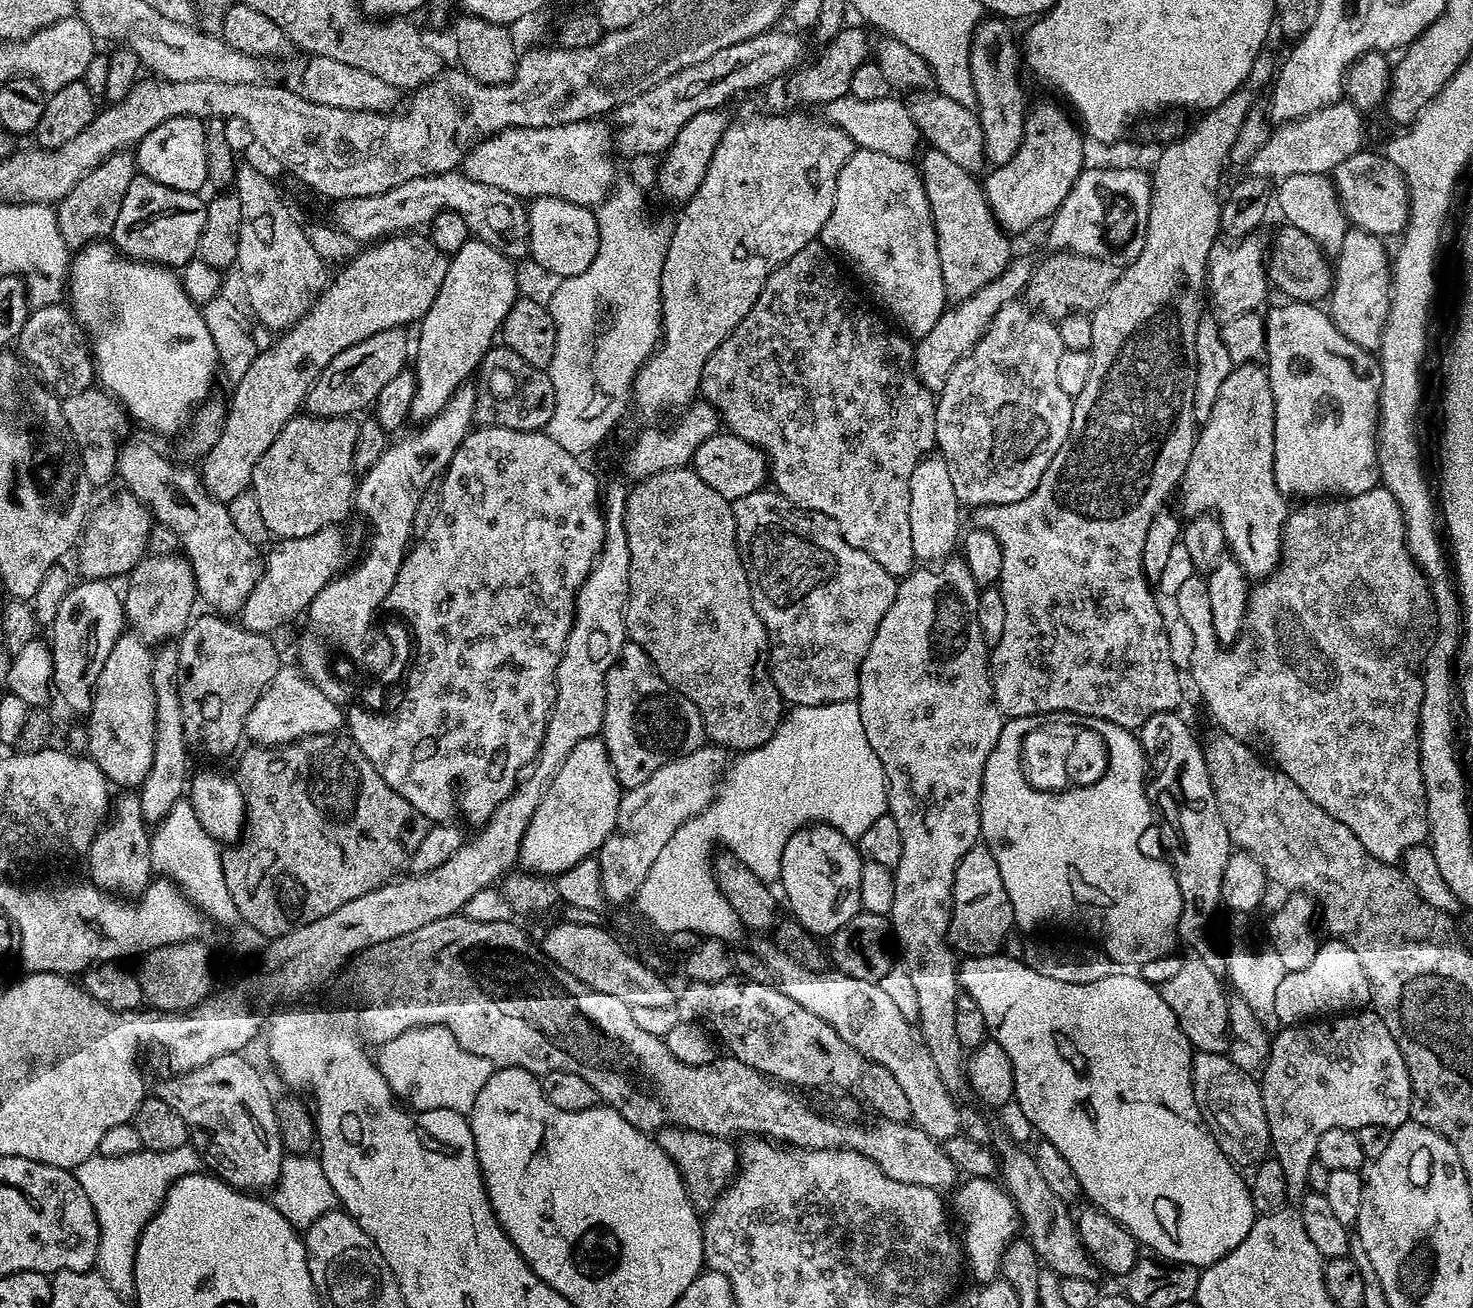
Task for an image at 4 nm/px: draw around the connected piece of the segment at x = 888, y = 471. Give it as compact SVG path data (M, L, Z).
M813 242L802 246L802 250L794 254L794 258L779 264L768 275L766 286L762 286L762 294L758 294L758 302L750 306L750 314L746 314L746 318L738 322L736 329L720 343L718 350L710 354L706 366L702 366L699 395L716 409L716 415L720 417L727 431L734 436L741 436L767 455L770 480L771 483L776 483L773 484L775 491L785 496L795 508L826 514L826 518L836 523L842 538L846 538L850 546L870 554L870 558L874 558L874 562L878 562L878 566L882 566L890 575L903 578L918 564L914 554L914 542L910 542L908 479L910 474L914 474L914 466L920 459L936 448L936 396L929 388L922 386L922 382L912 370L913 345L895 327L887 328L883 315L875 316L860 301L859 294L852 289L851 282L840 273L840 268L835 262L837 263L833 253L823 244Z

